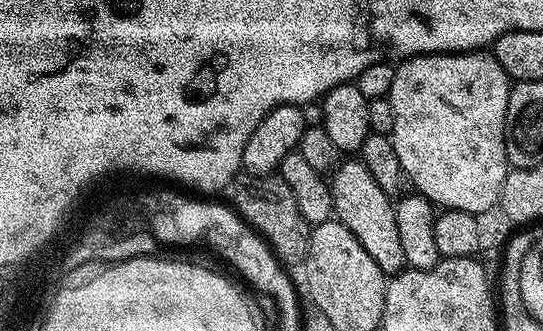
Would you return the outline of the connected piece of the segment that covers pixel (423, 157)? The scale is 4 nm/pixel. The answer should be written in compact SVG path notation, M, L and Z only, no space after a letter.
M490 51L478 52L441 52L433 56L412 56L404 60L396 67L393 86L391 87L390 102L393 106L393 130L390 138L393 142L393 150L397 150L397 158L401 158L401 166L405 170L410 187L418 195L424 196L432 204L440 209L465 210L476 214L484 214L499 203L501 186L505 182L509 165L507 163L507 143L505 142L505 114L509 106L509 94L513 81L505 74L505 70Z

